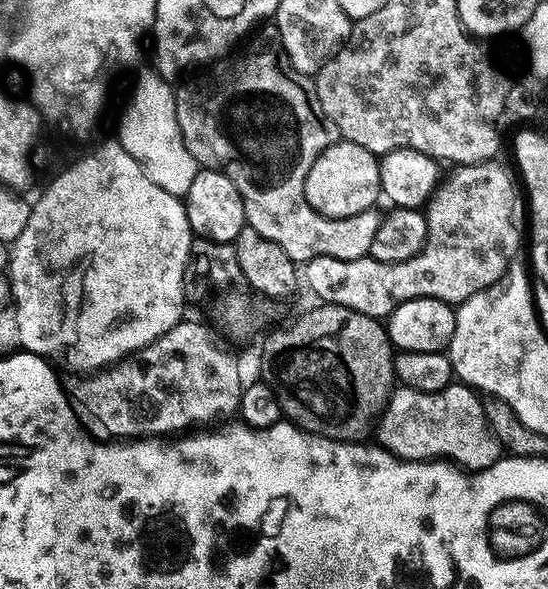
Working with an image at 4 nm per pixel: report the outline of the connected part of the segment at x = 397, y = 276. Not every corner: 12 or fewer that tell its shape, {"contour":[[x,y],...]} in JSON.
{"contour":[[500,162],[461,164],[402,262],[314,258],[325,304],[387,318],[501,283],[526,200]]}

